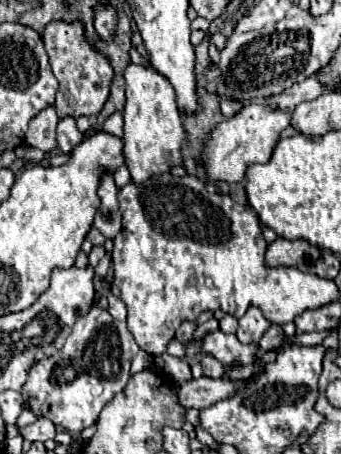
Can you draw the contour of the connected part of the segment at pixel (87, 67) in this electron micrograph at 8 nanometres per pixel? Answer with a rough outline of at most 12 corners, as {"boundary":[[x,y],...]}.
{"boundary":[[49,23],[59,117],[97,115],[113,69],[81,23]]}

